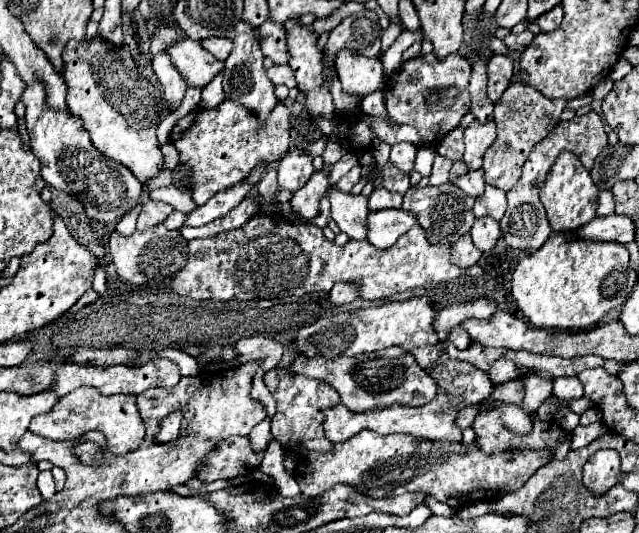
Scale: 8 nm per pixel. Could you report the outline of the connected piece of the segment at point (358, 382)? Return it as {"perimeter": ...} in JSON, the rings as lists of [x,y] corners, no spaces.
{"perimeter":[[[392,346],[380,352],[372,354],[358,354],[354,358],[336,358],[336,360],[324,360],[324,358],[306,358],[296,356],[292,362],[292,372],[318,378],[328,382],[338,394],[342,404],[352,412],[368,412],[368,410],[382,410],[392,404],[400,406],[422,406],[436,398],[438,386],[436,380],[430,378],[414,360],[412,354],[406,350]]]}

